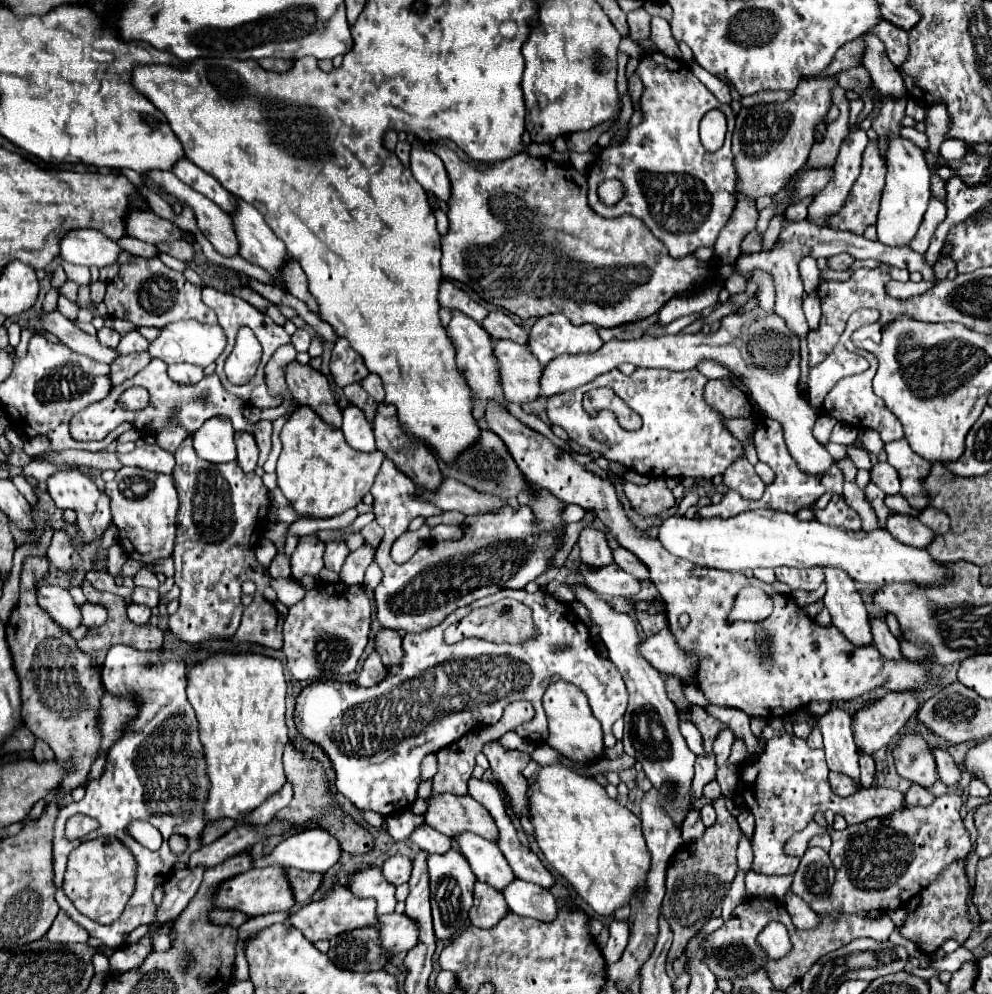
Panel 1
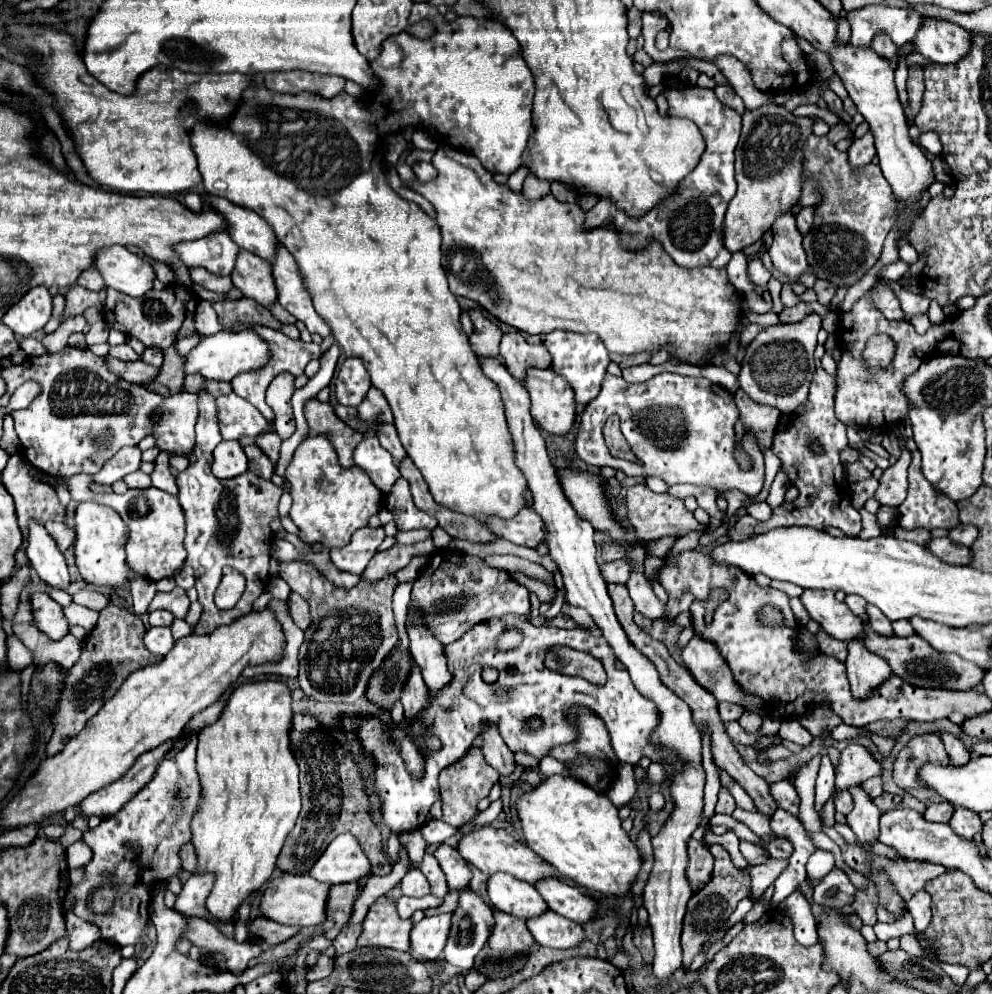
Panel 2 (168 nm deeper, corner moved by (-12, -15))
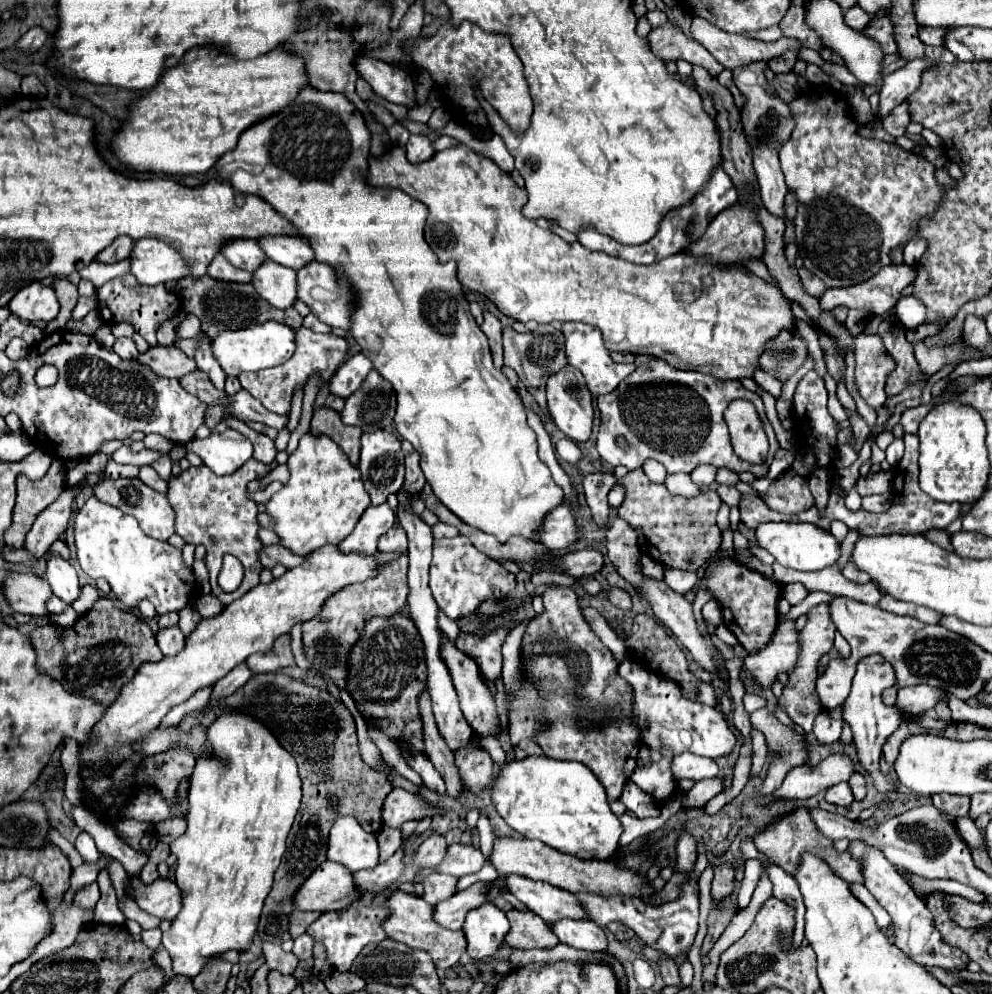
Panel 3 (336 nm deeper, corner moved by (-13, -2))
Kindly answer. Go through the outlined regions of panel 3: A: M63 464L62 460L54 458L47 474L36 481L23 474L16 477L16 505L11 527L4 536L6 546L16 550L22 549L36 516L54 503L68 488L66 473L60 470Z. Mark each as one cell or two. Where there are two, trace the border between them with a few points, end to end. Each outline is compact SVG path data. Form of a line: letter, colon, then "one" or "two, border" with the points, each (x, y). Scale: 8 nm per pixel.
A: one

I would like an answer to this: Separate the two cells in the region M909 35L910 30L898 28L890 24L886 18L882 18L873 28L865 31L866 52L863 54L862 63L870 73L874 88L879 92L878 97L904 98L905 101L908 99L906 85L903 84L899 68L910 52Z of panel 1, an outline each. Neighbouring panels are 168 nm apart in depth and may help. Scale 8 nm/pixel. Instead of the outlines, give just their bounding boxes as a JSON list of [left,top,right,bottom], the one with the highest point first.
[[865,18,910,68],[862,34,908,99]]

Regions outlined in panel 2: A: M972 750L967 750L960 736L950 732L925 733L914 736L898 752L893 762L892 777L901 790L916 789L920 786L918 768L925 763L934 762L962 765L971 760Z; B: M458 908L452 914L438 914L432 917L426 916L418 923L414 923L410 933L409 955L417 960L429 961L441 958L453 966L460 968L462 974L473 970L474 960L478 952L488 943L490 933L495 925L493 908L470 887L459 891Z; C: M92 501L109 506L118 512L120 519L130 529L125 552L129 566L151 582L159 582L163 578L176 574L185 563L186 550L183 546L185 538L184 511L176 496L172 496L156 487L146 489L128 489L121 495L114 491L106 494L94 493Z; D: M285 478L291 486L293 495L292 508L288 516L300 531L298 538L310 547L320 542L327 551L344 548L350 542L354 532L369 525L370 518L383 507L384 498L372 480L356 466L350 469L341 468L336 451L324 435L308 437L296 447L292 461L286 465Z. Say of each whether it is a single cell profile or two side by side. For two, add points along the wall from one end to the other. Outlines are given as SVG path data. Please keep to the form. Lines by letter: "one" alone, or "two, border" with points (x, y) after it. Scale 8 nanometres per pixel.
A: two, border (939, 734), (944, 748), (950, 762)
B: two, border (451, 914), (449, 934), (440, 953), (441, 957)
C: one
D: one

